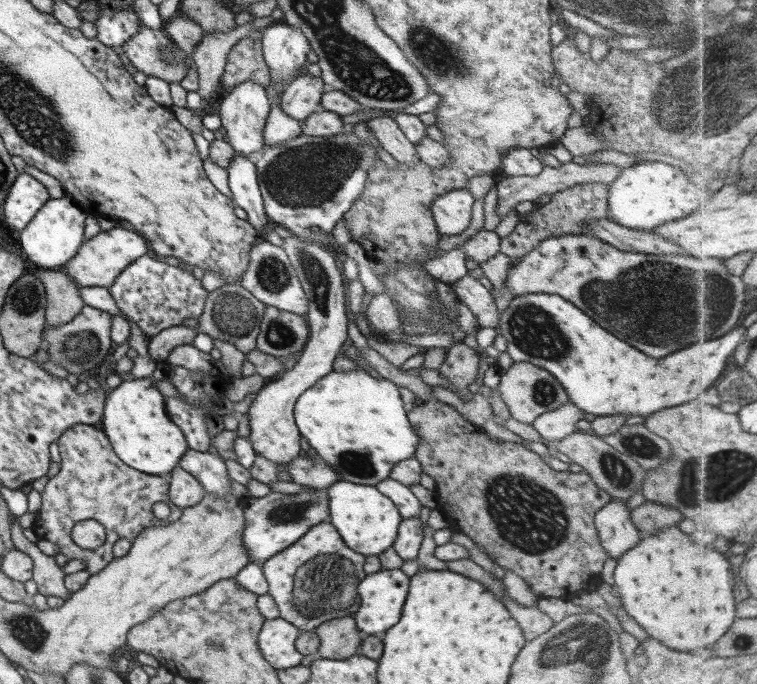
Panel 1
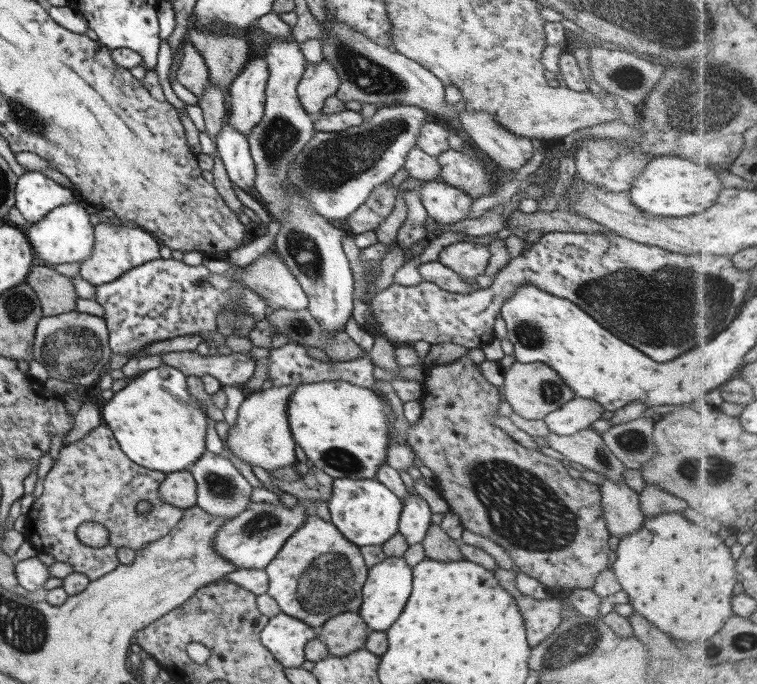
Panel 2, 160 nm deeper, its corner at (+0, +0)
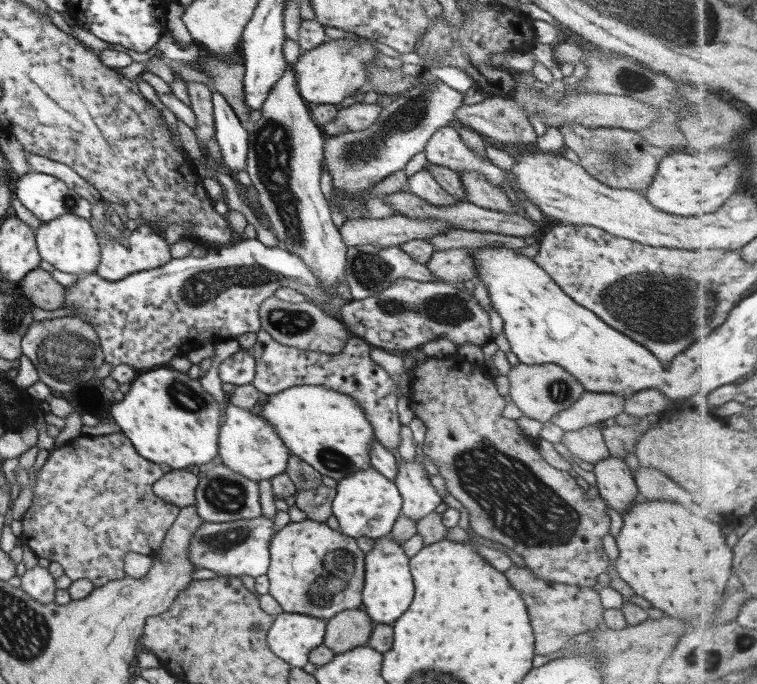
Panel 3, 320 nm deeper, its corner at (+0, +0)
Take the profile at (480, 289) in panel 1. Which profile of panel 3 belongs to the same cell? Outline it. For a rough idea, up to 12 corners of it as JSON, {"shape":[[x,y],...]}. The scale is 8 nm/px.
{"shape":[[347,247],[344,280],[353,300],[398,278],[442,281],[399,247]]}

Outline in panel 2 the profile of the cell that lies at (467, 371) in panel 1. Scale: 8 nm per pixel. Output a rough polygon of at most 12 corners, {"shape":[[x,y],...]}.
{"shape":[[467,356],[405,441],[462,528],[546,587],[612,558],[598,482],[523,448]]}

